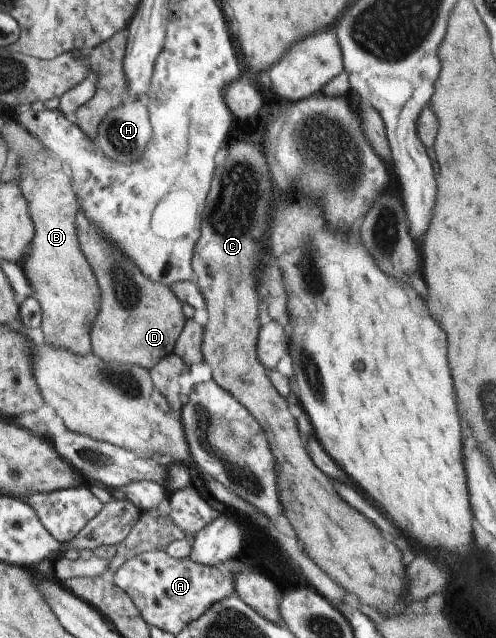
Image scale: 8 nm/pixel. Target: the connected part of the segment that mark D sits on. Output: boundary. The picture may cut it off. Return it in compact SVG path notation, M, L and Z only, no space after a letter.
M78 211L77 236L79 236L81 250L91 266L91 270L97 278L99 290L101 290L99 312L91 324L92 352L103 362L121 362L121 364L133 364L133 366L151 370L163 358L174 353L177 338L187 322L183 312L183 303L171 292L170 287L145 278L141 274L141 270L131 262L131 258L127 254L123 254L119 246L115 246L113 242L107 242L105 236L101 234L101 230L93 222L89 222L81 211Z

